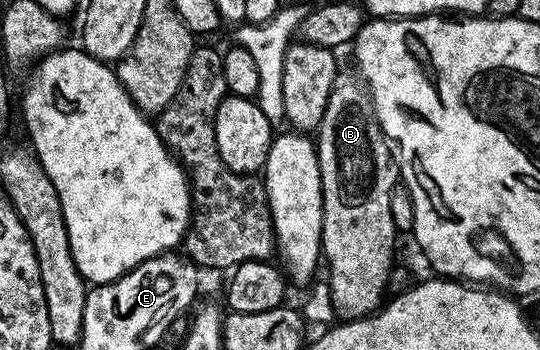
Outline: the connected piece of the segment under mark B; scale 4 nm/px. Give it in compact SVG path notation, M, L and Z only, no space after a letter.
M340 72L334 77L322 124L316 131L316 149L322 181L322 258L324 266L330 269L330 302L334 305L335 315L339 319L364 318L383 305L388 274L396 262L396 231L388 200L392 196L392 188L399 185L400 175L391 143L378 126L374 105L371 104L370 95L357 73Z

